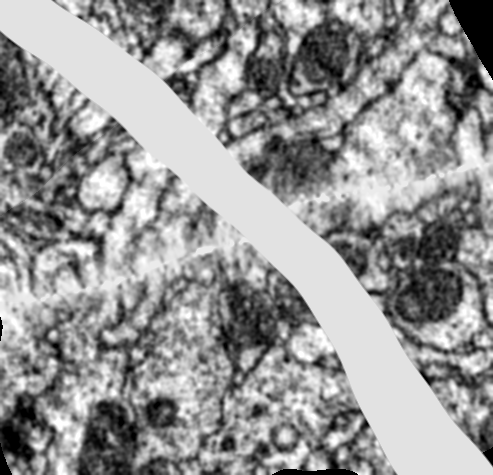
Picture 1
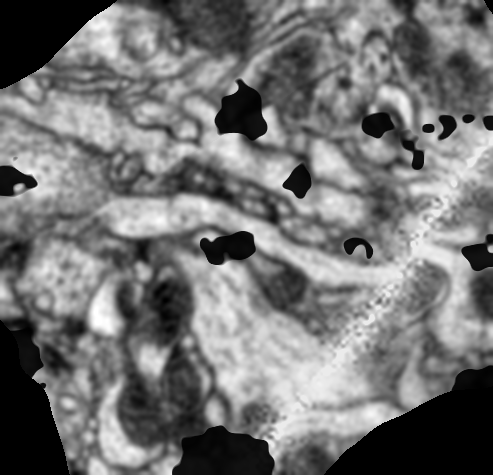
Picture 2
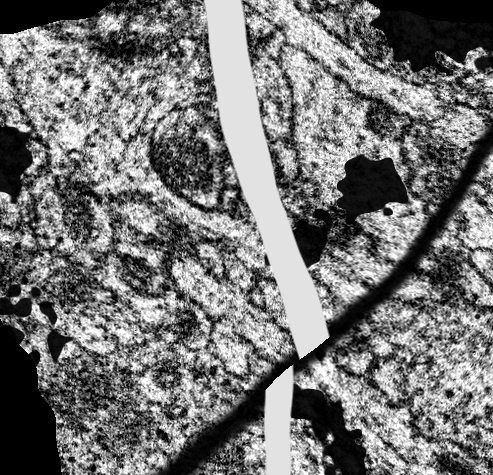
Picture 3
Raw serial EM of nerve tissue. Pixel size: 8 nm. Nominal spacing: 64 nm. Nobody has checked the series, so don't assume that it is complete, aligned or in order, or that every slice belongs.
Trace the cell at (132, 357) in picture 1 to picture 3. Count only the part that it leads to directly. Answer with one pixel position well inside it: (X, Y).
(387, 376)

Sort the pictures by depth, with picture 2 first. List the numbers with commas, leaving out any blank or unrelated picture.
2, 3, 1

